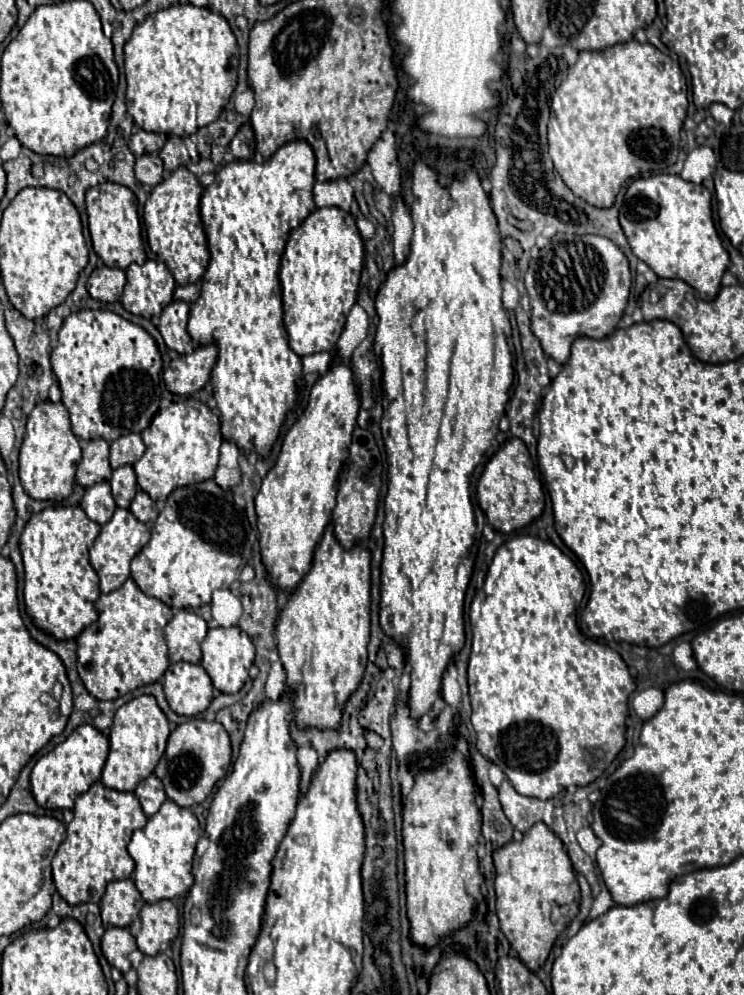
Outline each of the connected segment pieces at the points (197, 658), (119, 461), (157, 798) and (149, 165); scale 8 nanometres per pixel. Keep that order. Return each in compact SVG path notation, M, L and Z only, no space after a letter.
M177 610L165 626L165 640L169 646L169 660L175 662L201 662L201 642L207 634L207 622L191 610Z
M139 434L121 436L111 442L111 468L119 468L125 464L135 464L145 452L145 444Z
M155 774L141 780L141 784L135 788L135 796L139 798L141 808L147 816L153 816L161 808L161 804L167 800L163 784Z
M145 154L137 158L135 176L139 182L147 186L157 186L163 180L163 174L165 174L165 166L157 154Z

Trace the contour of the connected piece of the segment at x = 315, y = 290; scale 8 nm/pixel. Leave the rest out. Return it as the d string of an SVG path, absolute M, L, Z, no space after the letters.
M335 206L315 208L295 230L289 232L287 246L281 258L281 292L283 292L283 310L285 310L285 328L289 334L289 346L295 354L307 356L315 352L333 352L339 334L345 326L347 314L357 300L359 278L363 270L363 238L359 236L355 218Z

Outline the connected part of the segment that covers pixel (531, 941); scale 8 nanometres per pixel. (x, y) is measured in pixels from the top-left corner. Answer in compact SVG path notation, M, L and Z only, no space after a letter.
M533 824L527 832L523 832L523 838L519 842L511 840L503 846L499 846L493 852L493 864L495 864L495 894L497 894L497 918L501 932L509 940L509 944L519 954L521 962L529 970L537 970L549 956L553 942L557 936L567 928L567 924L577 916L579 912L579 884L575 878L575 872L571 868L571 860L563 848L563 842L559 836L549 830L547 824Z

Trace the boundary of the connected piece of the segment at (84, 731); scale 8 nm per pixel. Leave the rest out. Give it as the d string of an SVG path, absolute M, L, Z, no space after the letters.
M91 724L77 726L61 744L57 744L51 752L41 756L33 766L31 790L37 804L49 810L73 808L75 798L87 792L89 786L101 778L107 752L109 752L109 740L103 732L99 732Z

